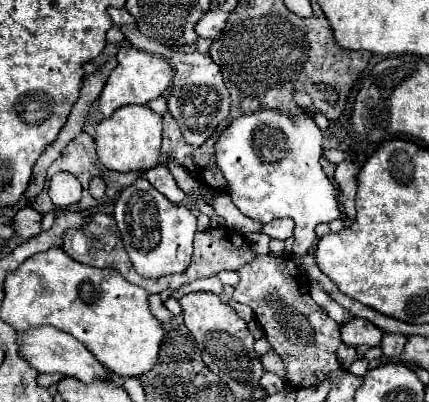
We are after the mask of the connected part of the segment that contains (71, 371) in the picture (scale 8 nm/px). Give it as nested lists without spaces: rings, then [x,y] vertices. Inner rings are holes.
[[[40,327],[40,329],[30,329],[28,333],[18,333],[20,337],[20,353],[28,357],[28,363],[38,371],[38,373],[62,373],[64,377],[74,377],[82,383],[96,383],[96,381],[112,381],[110,371],[72,335],[52,329],[52,327]]]

